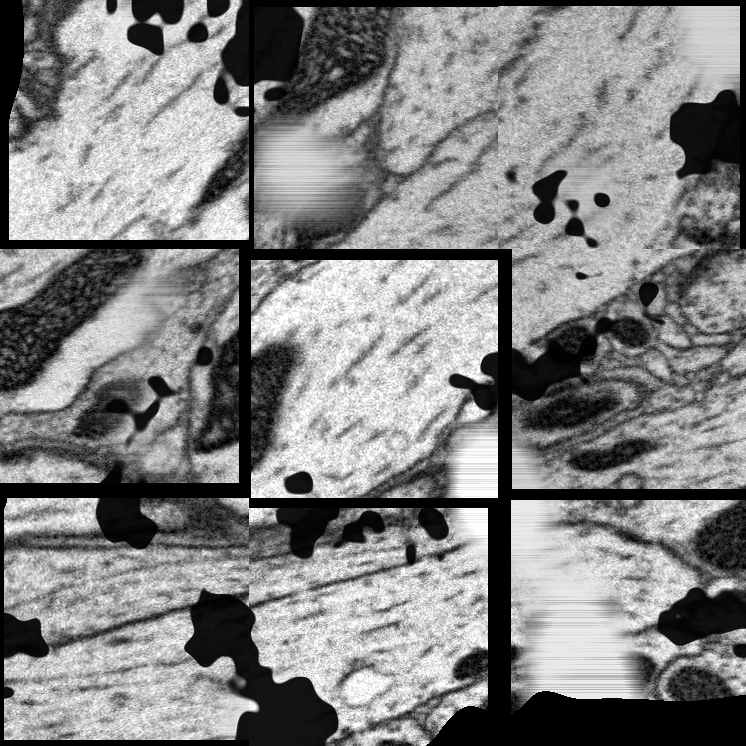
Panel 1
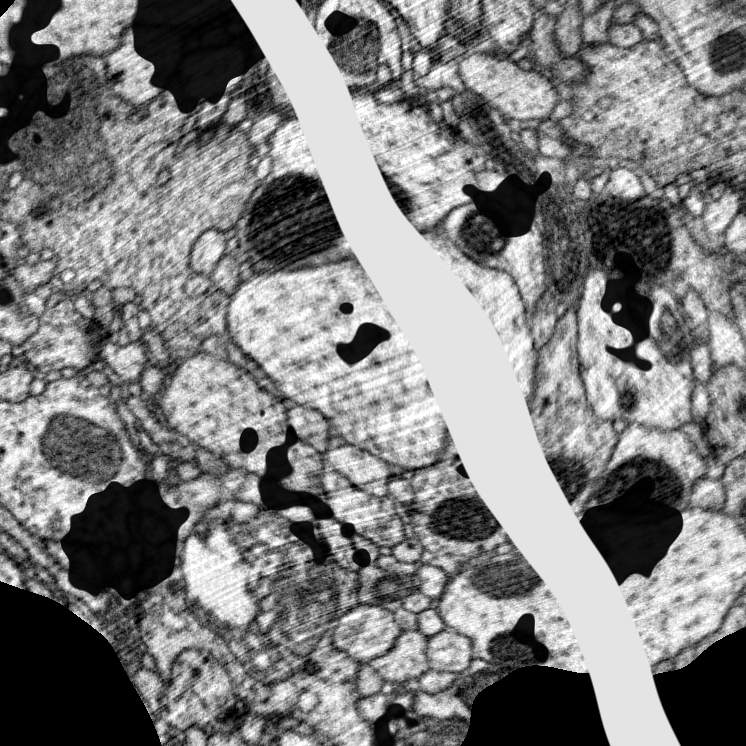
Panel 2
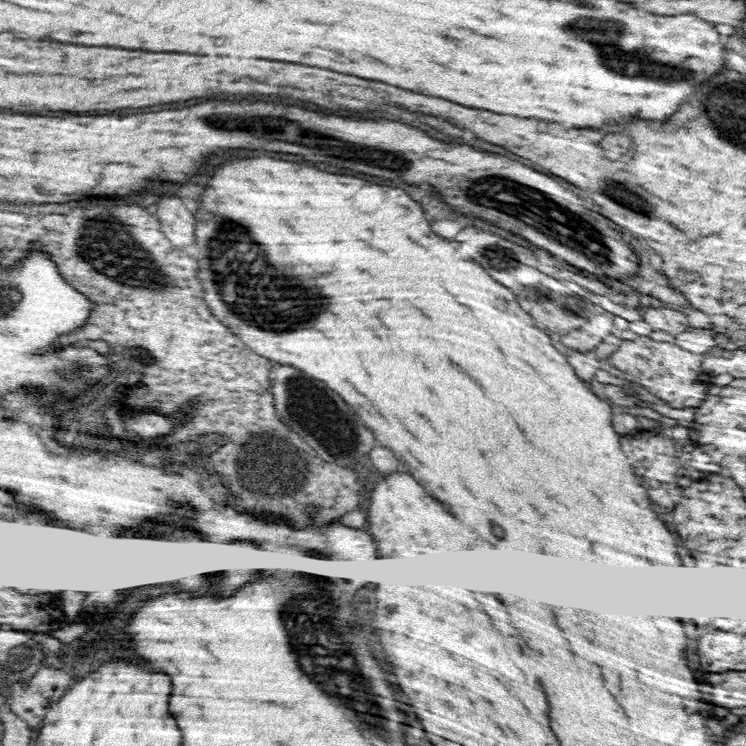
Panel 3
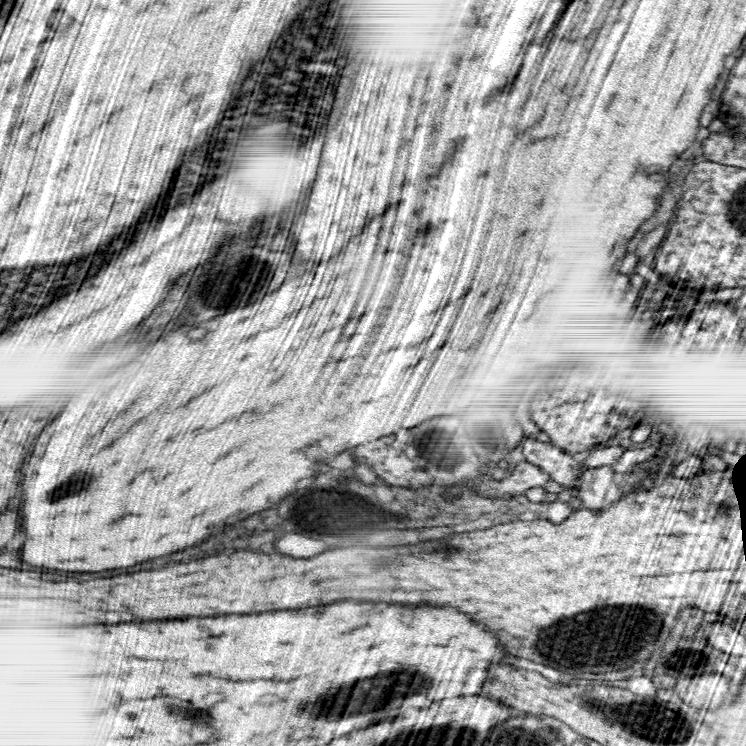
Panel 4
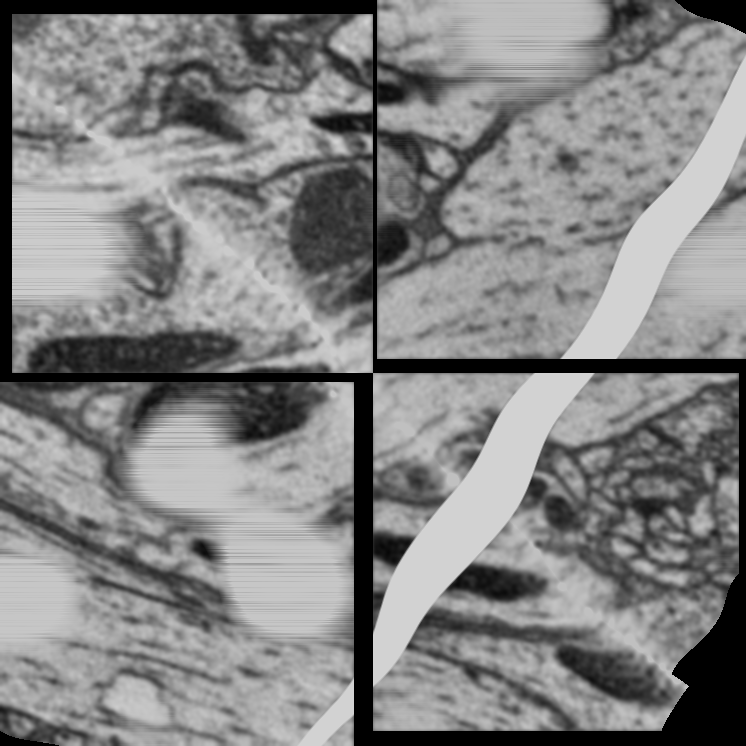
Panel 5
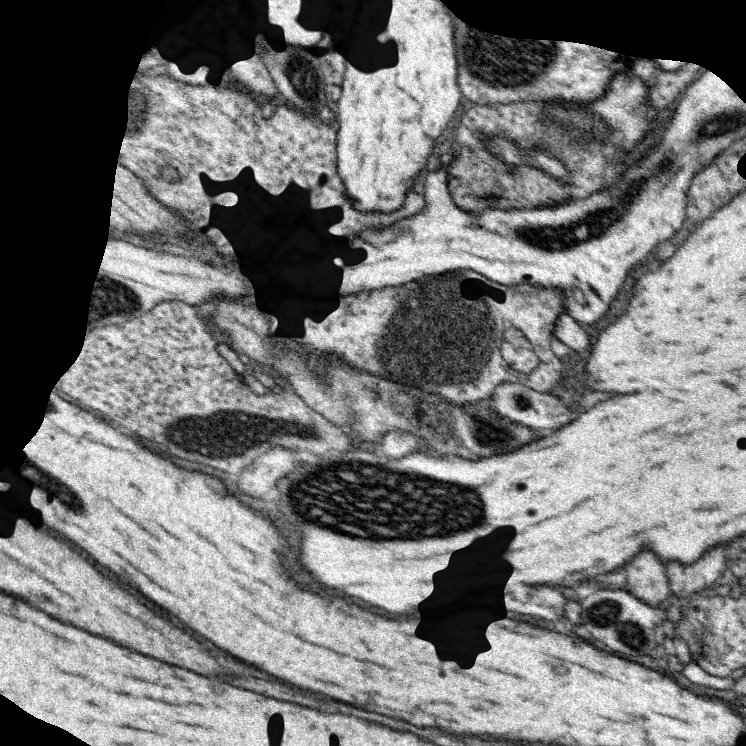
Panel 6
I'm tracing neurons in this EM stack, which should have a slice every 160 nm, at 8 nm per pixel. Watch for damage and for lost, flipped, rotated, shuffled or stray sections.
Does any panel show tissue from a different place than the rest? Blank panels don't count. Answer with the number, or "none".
2

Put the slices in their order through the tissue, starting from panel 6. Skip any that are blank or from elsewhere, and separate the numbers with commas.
6, 5, 3, 1, 4

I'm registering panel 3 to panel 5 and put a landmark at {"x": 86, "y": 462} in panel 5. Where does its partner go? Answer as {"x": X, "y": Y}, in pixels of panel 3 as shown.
{"x": 211, "y": 180}

